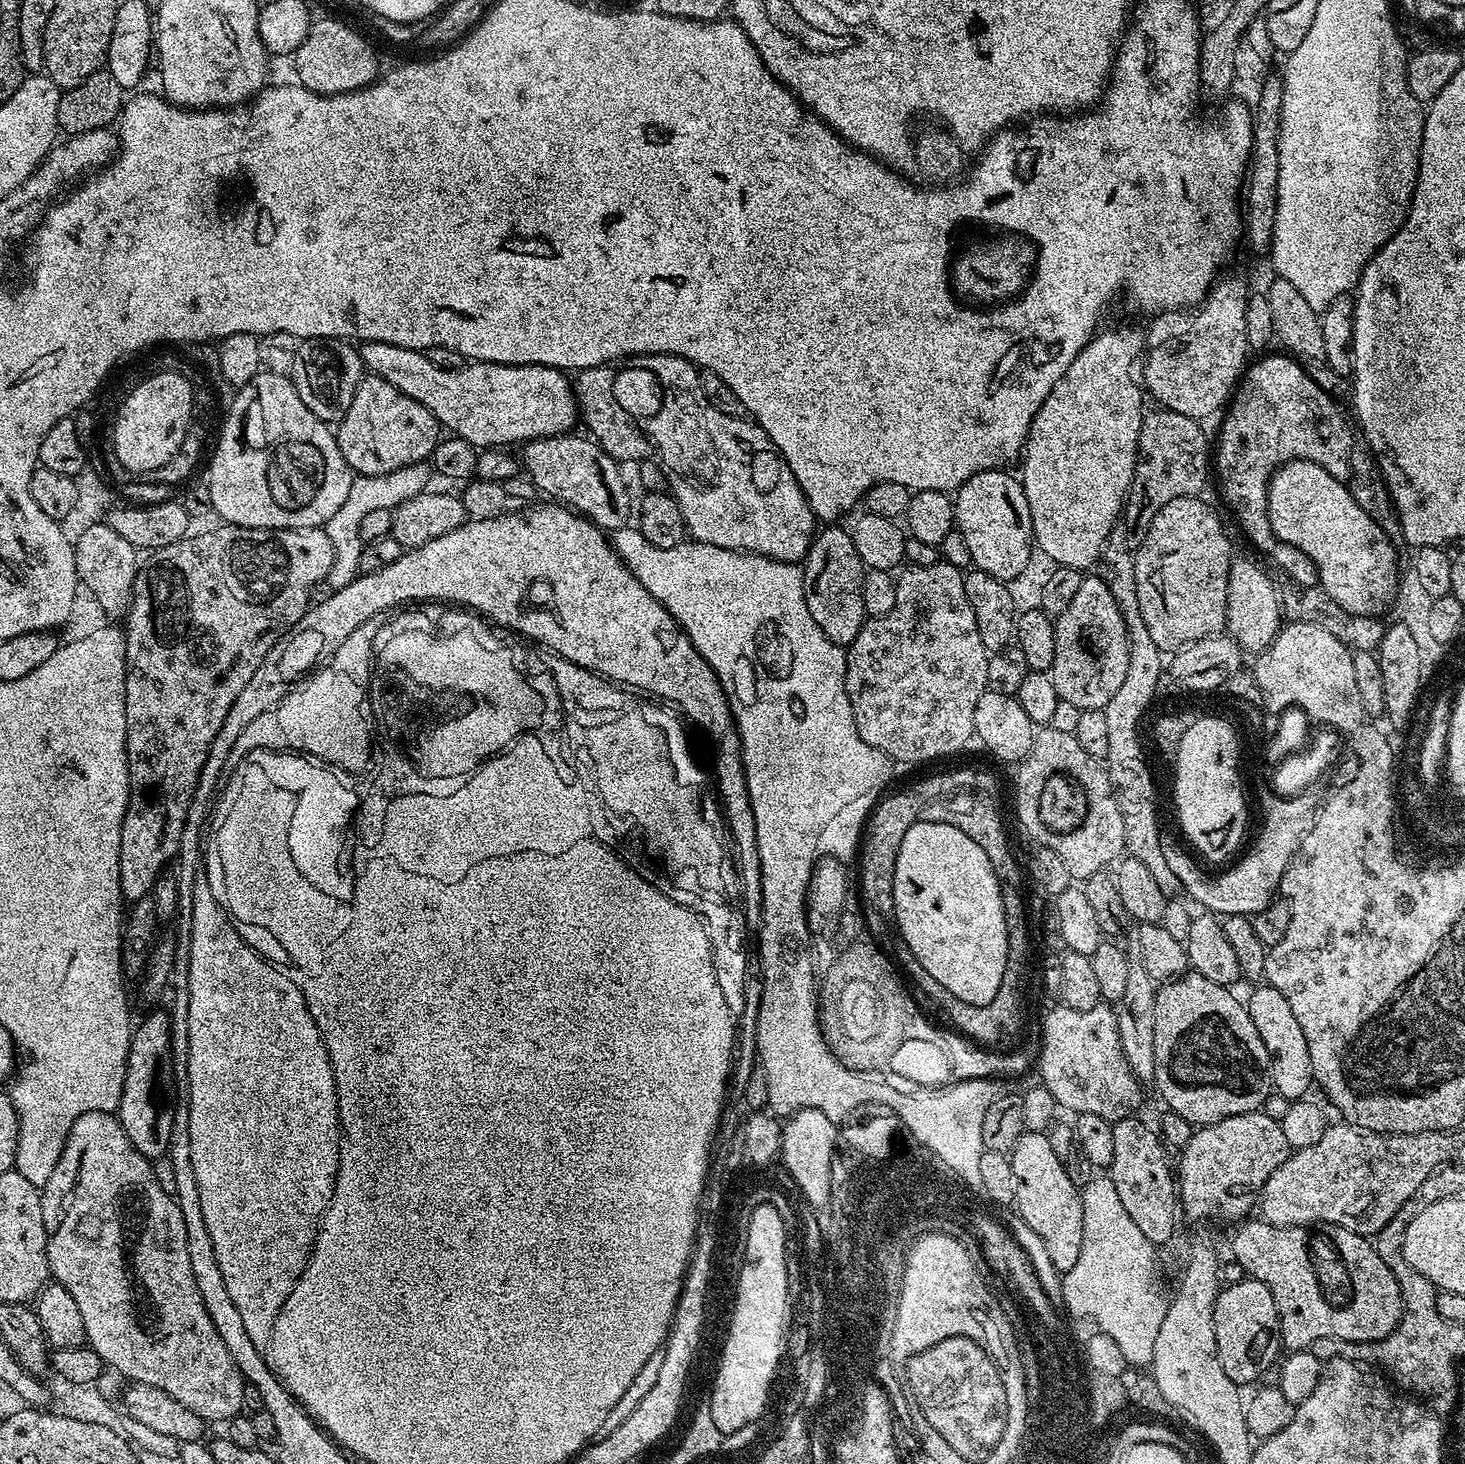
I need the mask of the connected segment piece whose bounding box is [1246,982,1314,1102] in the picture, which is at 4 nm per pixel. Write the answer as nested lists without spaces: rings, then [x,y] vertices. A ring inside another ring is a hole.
[[[1264,982],[1246,996],[1248,1013],[1250,1018],[1254,1018],[1254,1027],[1258,1030],[1258,1035],[1262,1038],[1262,1046],[1266,1046],[1268,1055],[1268,1073],[1272,1076],[1272,1087],[1278,1095],[1284,1095],[1288,1101],[1299,1100],[1309,1095],[1308,1087],[1313,1087],[1312,1063],[1310,1062],[1310,1046],[1306,1046],[1306,1034],[1302,1034],[1302,1025],[1298,1023],[1298,1017],[1294,1015],[1294,1010],[1290,1010],[1290,1002],[1278,994],[1272,985]]]

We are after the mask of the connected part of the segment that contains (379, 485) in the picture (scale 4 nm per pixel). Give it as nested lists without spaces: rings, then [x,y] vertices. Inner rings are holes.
[[[423,461],[411,464],[410,467],[399,468],[388,475],[358,474],[353,477],[345,502],[323,527],[324,533],[330,538],[330,544],[334,548],[334,562],[328,571],[326,581],[328,586],[331,585],[331,589],[349,585],[360,574],[361,550],[364,545],[360,536],[363,518],[366,518],[371,511],[394,510],[402,502],[427,491],[431,485],[430,478],[432,479],[431,467]]]

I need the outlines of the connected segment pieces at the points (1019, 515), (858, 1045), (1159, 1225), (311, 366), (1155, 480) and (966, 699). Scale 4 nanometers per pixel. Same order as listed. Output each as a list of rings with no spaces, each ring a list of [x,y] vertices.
[[[992,468],[988,472],[979,472],[969,478],[962,487],[954,492],[954,524],[966,538],[966,550],[970,550],[972,564],[977,569],[994,578],[1005,582],[1012,582],[1015,576],[1020,576],[1028,568],[1028,559],[1034,553],[1032,539],[1032,519],[1030,506],[1026,502],[1023,483],[1016,480],[1008,470]]]
[[[867,931],[856,932],[847,947],[837,953],[838,958],[824,976],[822,974],[817,991],[817,1016],[827,1048],[838,1058],[840,1064],[861,1074],[872,1074],[875,1073],[874,1070],[885,1069],[903,1042],[913,1039],[922,1039],[924,1042],[936,1040],[936,1026],[924,1016],[904,986],[905,981],[893,959],[889,955],[887,957],[872,941],[873,935]]]
[[[1129,1118],[1113,1123],[1114,1158],[1110,1165],[1110,1175],[1118,1199],[1130,1219],[1146,1234],[1154,1246],[1161,1246],[1176,1232],[1176,1212],[1178,1213],[1178,1184],[1174,1170],[1168,1166],[1166,1145],[1155,1127],[1147,1128],[1142,1121]]]
[[[317,338],[300,341],[290,379],[302,402],[306,402],[306,406],[319,420],[339,422],[346,410],[350,410],[350,402],[354,402],[354,394],[365,375],[366,369],[359,351],[349,341]]]
[[[1155,410],[1145,415],[1138,438],[1136,473],[1132,485],[1128,487],[1128,498],[1122,513],[1122,523],[1126,530],[1129,544],[1138,546],[1144,540],[1146,530],[1150,530],[1150,522],[1154,522],[1154,514],[1166,506],[1174,498],[1191,493],[1195,484],[1204,484],[1210,480],[1210,466],[1204,462],[1183,460],[1184,454],[1209,453],[1210,440],[1202,434],[1201,421],[1191,420],[1186,414]]]
[[[938,562],[934,566],[925,568],[905,567],[899,573],[896,580],[896,601],[894,610],[890,614],[869,619],[860,627],[858,638],[847,645],[846,655],[846,690],[850,698],[850,706],[854,714],[854,722],[858,726],[858,734],[862,742],[874,746],[874,750],[882,750],[892,761],[899,762],[902,758],[918,758],[918,722],[952,722],[950,712],[964,712],[966,722],[970,720],[970,712],[974,712],[978,706],[978,698],[982,698],[988,687],[987,664],[990,653],[982,646],[982,638],[978,635],[978,622],[974,622],[974,610],[970,610],[970,602],[966,598],[966,586],[964,585],[964,572],[955,568],[953,564]]]

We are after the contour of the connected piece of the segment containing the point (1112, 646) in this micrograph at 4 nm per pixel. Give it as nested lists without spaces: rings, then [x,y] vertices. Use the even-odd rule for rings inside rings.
[[[1088,575],[1081,579],[1070,606],[1055,617],[1054,662],[1050,669],[1054,690],[1058,690],[1060,699],[1082,710],[1103,709],[1110,698],[1118,694],[1118,686],[1122,686],[1122,678],[1126,678],[1130,639],[1120,604],[1114,602],[1114,594],[1110,594],[1099,575]]]

